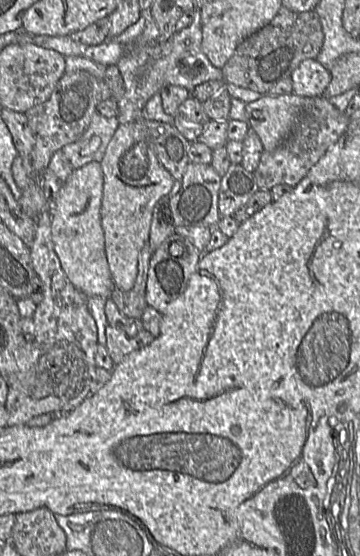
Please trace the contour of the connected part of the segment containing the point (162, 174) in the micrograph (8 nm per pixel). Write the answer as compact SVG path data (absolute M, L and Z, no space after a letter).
M141 120L118 126L100 164L104 177L101 224L105 253L115 287L128 291L134 286L139 255L149 239L154 206L171 193L175 179L158 160Z

